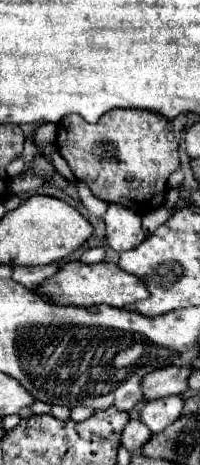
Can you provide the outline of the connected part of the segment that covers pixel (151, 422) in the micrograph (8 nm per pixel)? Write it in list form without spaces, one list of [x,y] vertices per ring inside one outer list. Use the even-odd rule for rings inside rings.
[[[169,396],[169,398],[157,398],[153,402],[145,402],[145,406],[139,412],[139,420],[153,432],[159,434],[169,424],[173,424],[181,416],[183,398],[181,396]]]

